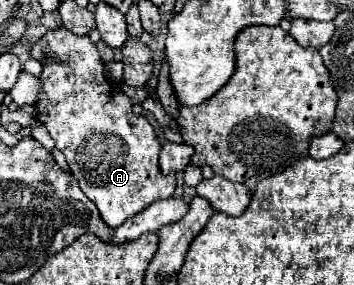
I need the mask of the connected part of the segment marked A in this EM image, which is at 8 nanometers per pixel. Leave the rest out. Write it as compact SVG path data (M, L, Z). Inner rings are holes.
M55 28L49 30L45 36L41 36L37 44L31 46L29 56L33 60L39 60L43 66L39 74L43 92L35 104L37 120L49 130L57 150L65 154L71 174L79 182L79 188L99 208L99 214L107 226L117 228L127 218L145 210L149 204L173 196L175 174L171 172L165 176L159 170L161 142L153 126L147 122L145 116L133 114L133 104L129 96L117 84L111 84L105 78L103 62L89 36L77 36L67 28Z

